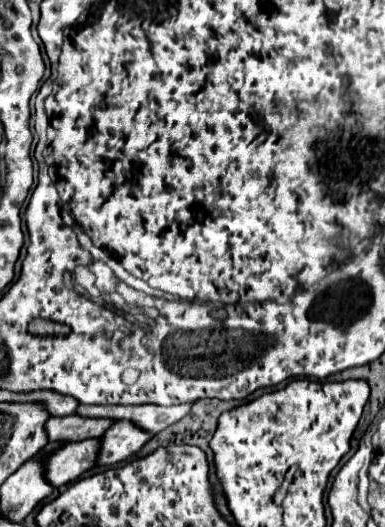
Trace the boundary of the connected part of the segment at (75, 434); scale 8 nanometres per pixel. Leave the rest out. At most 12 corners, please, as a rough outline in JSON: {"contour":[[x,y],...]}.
{"contour":[[81,416],[45,422],[49,442],[99,438],[113,422]]}

